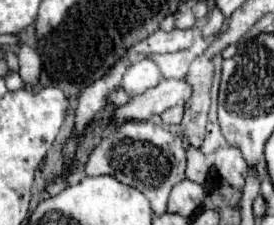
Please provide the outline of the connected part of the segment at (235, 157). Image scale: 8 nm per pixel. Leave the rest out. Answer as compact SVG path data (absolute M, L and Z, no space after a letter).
M223 147L215 151L215 167L219 175L237 191L243 191L247 177L247 163L237 147Z

